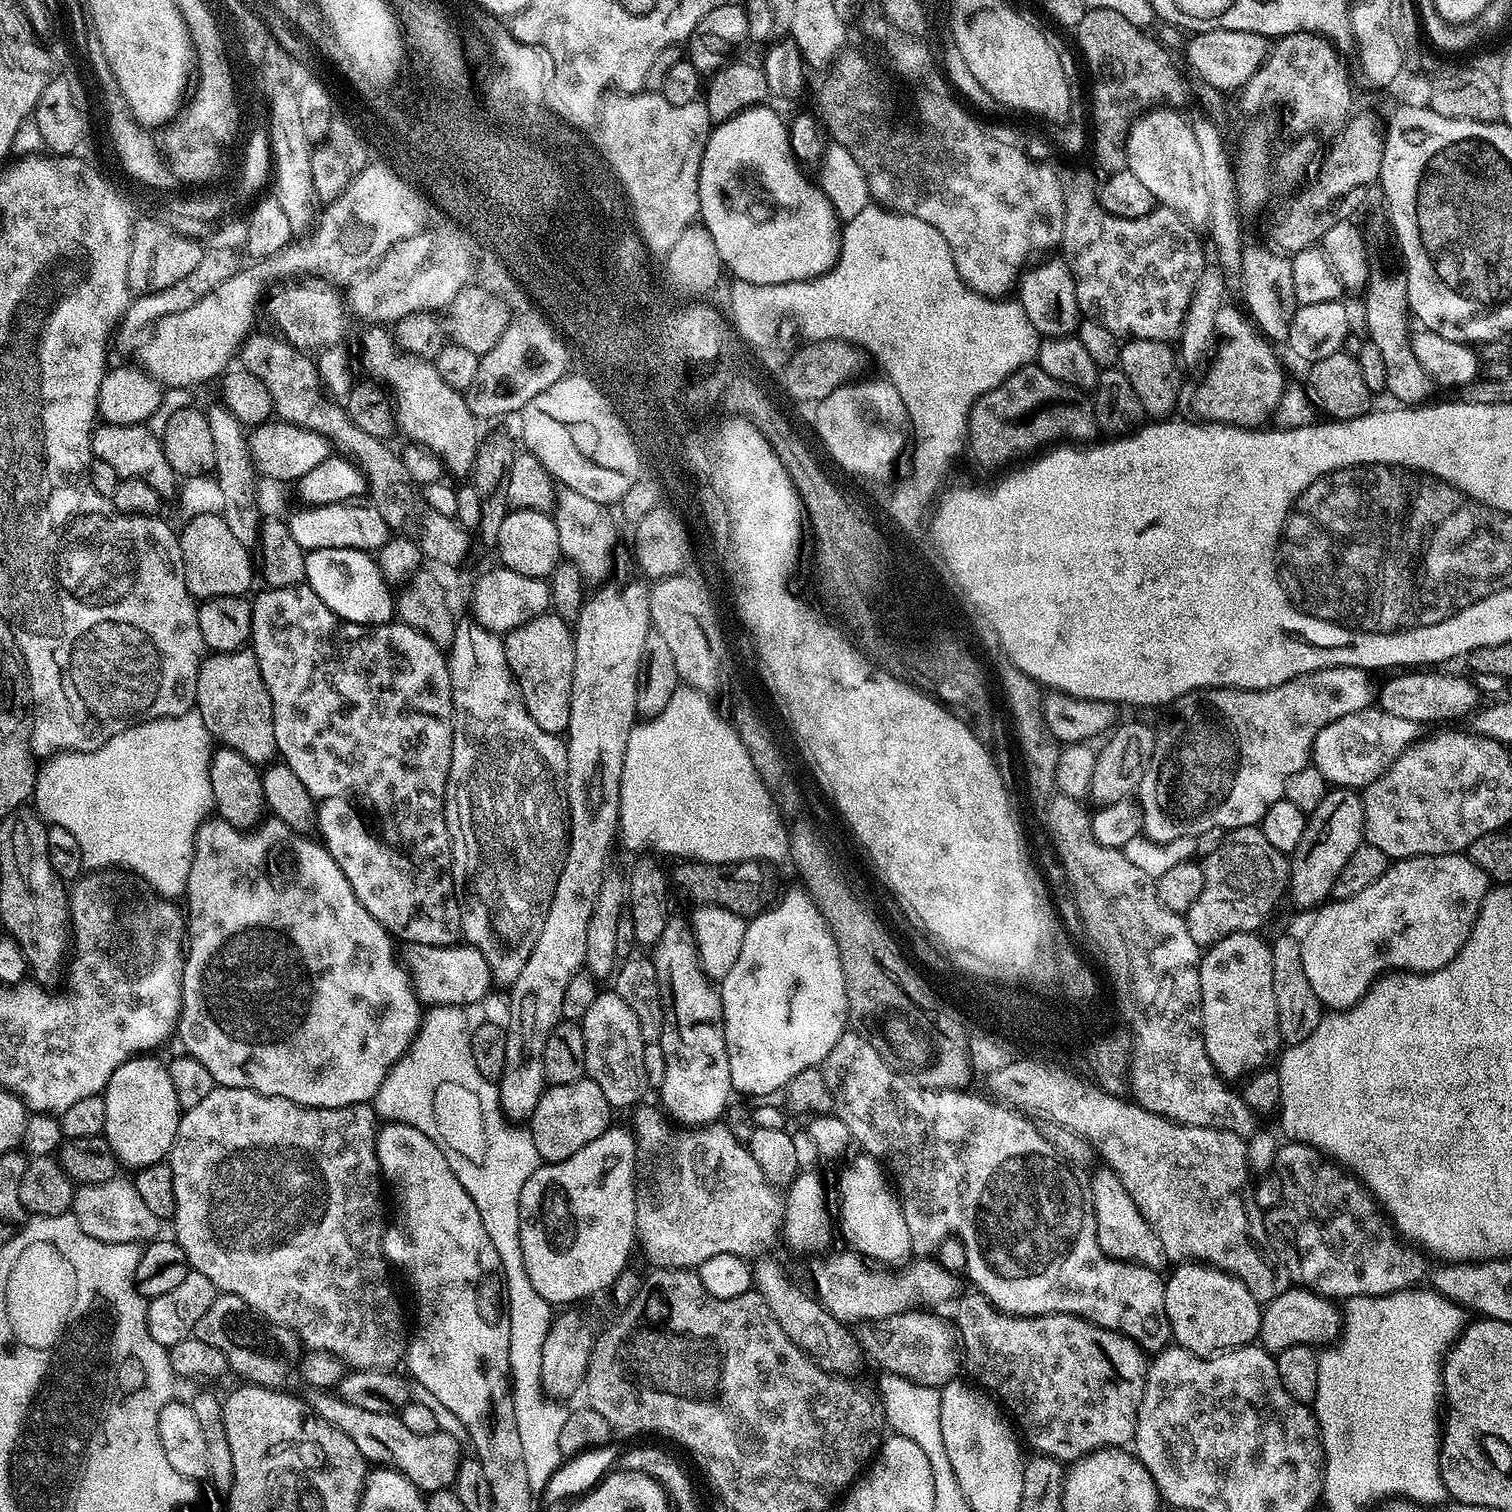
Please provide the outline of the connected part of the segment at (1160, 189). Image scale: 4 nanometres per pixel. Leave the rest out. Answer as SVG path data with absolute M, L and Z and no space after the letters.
M1151 109L1133 121L1125 144L1127 171L1144 183L1146 190L1154 195L1159 205L1164 205L1177 215L1184 217L1194 228L1208 226L1210 197L1205 183L1205 168L1200 147L1188 120L1184 120L1175 109Z

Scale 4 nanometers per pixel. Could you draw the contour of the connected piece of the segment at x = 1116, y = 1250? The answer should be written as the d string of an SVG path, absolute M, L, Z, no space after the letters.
M1100 1166L1092 1176L1092 1184L1090 1180L1090 1195L1096 1215L1096 1241L1104 1255L1157 1270L1169 1263L1158 1234L1154 1234L1146 1218L1134 1204L1134 1198L1130 1198L1128 1188L1122 1186L1122 1182L1116 1177L1116 1169Z

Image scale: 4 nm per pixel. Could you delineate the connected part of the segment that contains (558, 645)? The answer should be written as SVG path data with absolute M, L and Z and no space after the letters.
M545 614L502 636L506 662L520 687L526 710L547 732L564 734L568 731L575 654L573 635L573 629L560 616Z

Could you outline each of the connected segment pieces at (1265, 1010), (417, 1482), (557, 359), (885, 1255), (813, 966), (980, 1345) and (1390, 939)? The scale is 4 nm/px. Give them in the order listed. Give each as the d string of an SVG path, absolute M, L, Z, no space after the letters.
M1235 932L1229 936L1224 936L1217 940L1201 955L1200 958L1200 1026L1204 1030L1204 1045L1206 1054L1210 1062L1216 1067L1216 1073L1223 1076L1225 1081L1233 1082L1239 1076L1247 1077L1249 1074L1255 1074L1265 1066L1277 1059L1278 1053L1282 1048L1280 1031L1278 1030L1278 1010L1276 1009L1276 999L1274 998L1274 974L1272 973L1272 950L1269 941L1259 940L1256 932Z
M324 1394L314 1408L315 1415L329 1420L358 1450L364 1455L365 1461L380 1460L381 1465L391 1466L421 1493L431 1494L439 1488L452 1488L456 1483L456 1475L460 1469L462 1453L461 1441L442 1431L430 1434L412 1433L410 1428L403 1425L399 1415L374 1414L370 1410L361 1410L358 1406L350 1406L345 1400L332 1394Z
M539 311L524 312L509 319L502 338L487 354L480 357L478 374L466 390L468 408L481 421L491 416L519 413L542 390L554 386L569 371L570 348L558 335L555 327Z
M860 1154L856 1162L849 1166L840 1176L840 1216L838 1212L838 1224L844 1230L844 1236L849 1240L851 1247L860 1256L872 1260L885 1260L885 1265L896 1266L909 1259L912 1247L908 1237L908 1227L904 1217L904 1209L893 1185L888 1185L889 1177L879 1160L874 1156Z
M799 890L790 893L778 904L748 920L744 951L738 954L738 962L730 966L730 974L726 974L718 984L732 1087L737 1093L760 1096L756 1098L771 1097L768 1095L779 1088L781 1091L791 1082L794 1074L823 1065L830 1050L834 1050L834 1042L850 1024L842 962L816 901L806 891Z
M975 1290L964 1292L954 1306L954 1327L962 1345L963 1371L968 1371L977 1385L987 1389L1009 1413L1016 1415L1015 1423L1018 1428L1020 1423L1019 1431L1022 1436L1024 1431L1023 1439L1026 1444L1028 1439L1032 1450L1061 1462L1074 1462L1098 1448L1133 1443L1149 1365L1144 1349L1135 1340L1071 1312L1047 1312L1043 1316L1001 1312Z
M1442 854L1441 856L1411 856L1405 860L1398 860L1389 863L1386 874L1378 878L1378 882L1366 886L1366 890L1361 890L1359 894L1354 894L1345 900L1332 900L1325 903L1323 907L1315 913L1312 925L1308 928L1308 933L1300 940L1302 950L1302 970L1306 970L1306 978L1310 978L1310 987L1314 994L1318 994L1321 1005L1328 1010L1343 1010L1352 1008L1360 999L1371 990L1377 979L1393 970L1403 970L1405 972L1433 972L1447 964L1455 958L1462 950L1466 938L1470 938L1470 930L1480 913L1480 907L1484 901L1484 895L1490 887L1490 877L1472 861L1467 854Z

